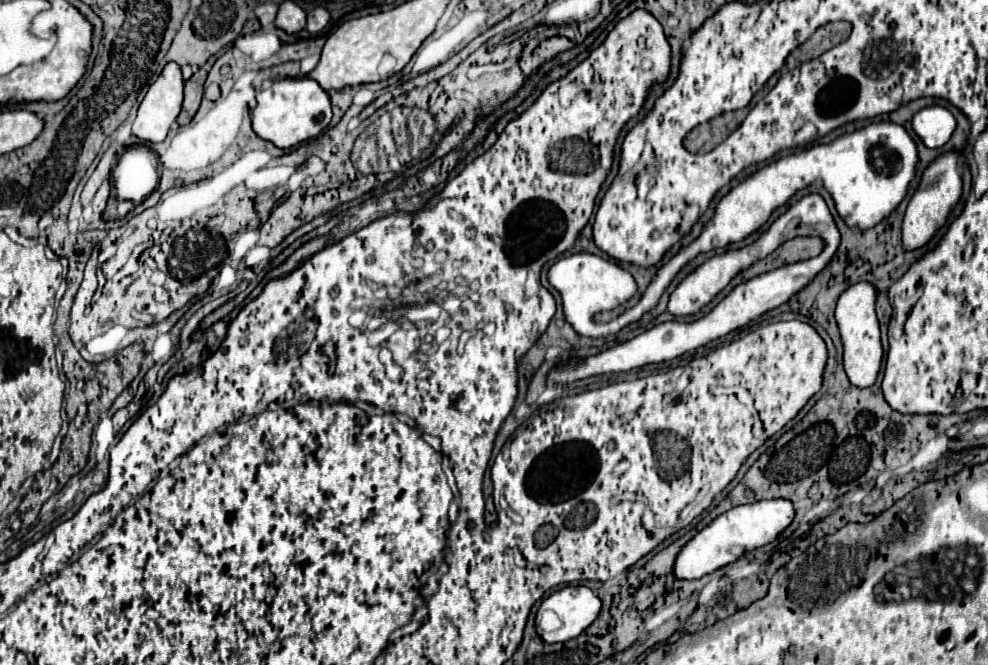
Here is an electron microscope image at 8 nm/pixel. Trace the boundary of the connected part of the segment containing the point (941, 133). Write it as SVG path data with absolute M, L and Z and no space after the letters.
M927 106L913 116L913 130L923 140L923 144L941 148L949 142L955 130L955 118L943 106Z

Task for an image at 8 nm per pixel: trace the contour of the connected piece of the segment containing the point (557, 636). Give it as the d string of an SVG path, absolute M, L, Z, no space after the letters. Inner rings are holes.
M565 586L541 602L536 614L536 632L549 644L577 638L599 614L601 600L587 586Z

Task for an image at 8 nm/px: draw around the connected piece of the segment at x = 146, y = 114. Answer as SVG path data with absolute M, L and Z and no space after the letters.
M167 62L159 78L151 84L143 102L139 104L137 118L133 122L133 134L143 142L165 140L169 126L181 112L183 104L183 76L181 66Z

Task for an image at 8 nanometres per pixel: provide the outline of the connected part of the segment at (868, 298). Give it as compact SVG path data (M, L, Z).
M859 282L853 284L841 294L837 308L835 308L835 320L839 324L841 340L843 340L843 366L845 372L851 380L851 384L859 388L869 388L873 386L877 372L881 368L881 358L883 358L883 348L881 348L881 338L879 338L879 322L875 316L875 303L877 291L869 282Z

